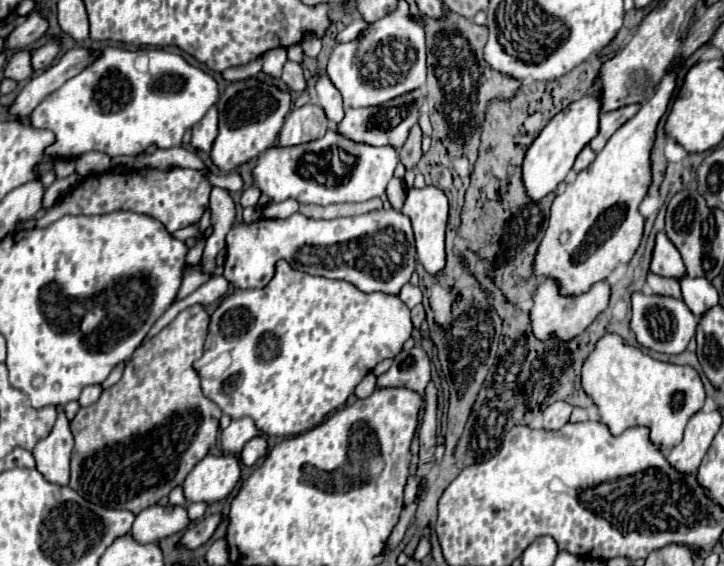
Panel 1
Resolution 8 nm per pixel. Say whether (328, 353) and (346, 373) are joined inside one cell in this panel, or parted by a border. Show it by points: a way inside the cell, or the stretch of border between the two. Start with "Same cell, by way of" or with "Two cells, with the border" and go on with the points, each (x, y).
Same cell, by way of (339, 363)

